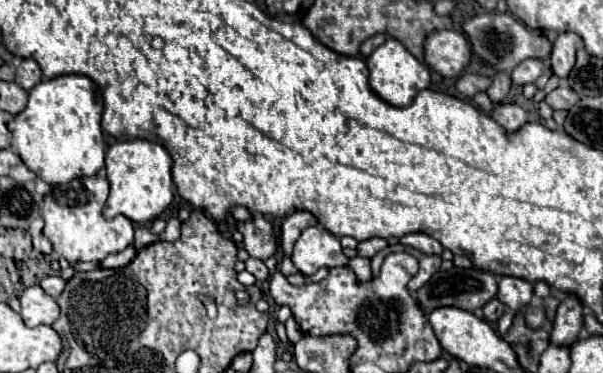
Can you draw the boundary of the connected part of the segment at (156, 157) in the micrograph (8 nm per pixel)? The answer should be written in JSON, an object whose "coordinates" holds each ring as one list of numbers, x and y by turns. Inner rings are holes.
{"coordinates":[[140,138,112,144,106,152,106,172,110,182,110,196,104,206,104,216,108,220,122,214,132,222,146,224,156,220,174,198,172,158,160,144]]}

